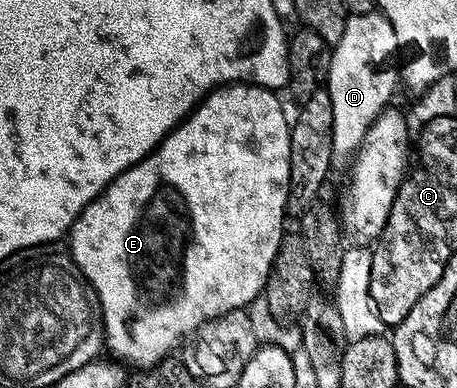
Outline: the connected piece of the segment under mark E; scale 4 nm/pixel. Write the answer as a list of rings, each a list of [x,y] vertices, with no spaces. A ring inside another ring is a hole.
[[[227,84],[223,87],[214,89],[157,148],[154,149],[150,155],[145,156],[139,164],[134,164],[128,170],[124,170],[114,181],[106,187],[103,192],[92,201],[85,210],[78,216],[77,222],[74,227],[70,229],[68,233],[68,241],[70,240],[70,249],[68,249],[69,255],[72,257],[74,267],[80,273],[83,280],[90,285],[93,295],[96,297],[97,307],[100,309],[100,327],[104,333],[104,348],[107,353],[115,361],[121,362],[123,365],[131,366],[135,369],[141,370],[144,368],[150,368],[154,364],[159,364],[161,360],[167,359],[171,355],[170,352],[174,347],[177,349],[179,345],[183,343],[187,338],[193,337],[194,333],[198,331],[204,322],[208,322],[212,318],[217,316],[223,316],[229,312],[237,312],[245,309],[249,306],[254,299],[263,295],[266,287],[266,279],[268,274],[272,270],[272,262],[276,258],[276,250],[280,246],[284,235],[284,229],[282,229],[282,223],[288,220],[288,213],[286,210],[286,203],[288,202],[288,182],[290,181],[290,125],[291,121],[286,120],[286,112],[282,109],[282,104],[277,100],[275,93],[268,88],[260,88],[256,84]]]

